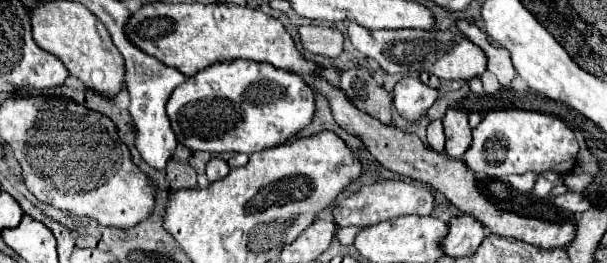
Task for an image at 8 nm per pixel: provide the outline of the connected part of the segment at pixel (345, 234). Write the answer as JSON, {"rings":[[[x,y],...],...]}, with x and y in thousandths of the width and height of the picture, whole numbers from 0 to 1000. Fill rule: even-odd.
{"rings":[[[575,859],[560,867],[555,886],[552,890],[555,913],[565,932],[577,932],[582,928],[585,913],[585,897],[595,875],[593,863],[586,859]]]}

